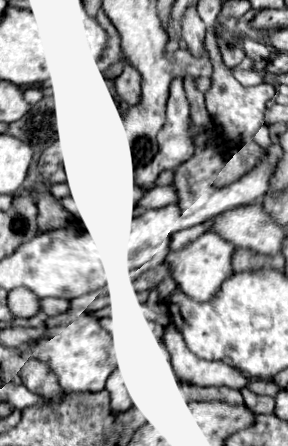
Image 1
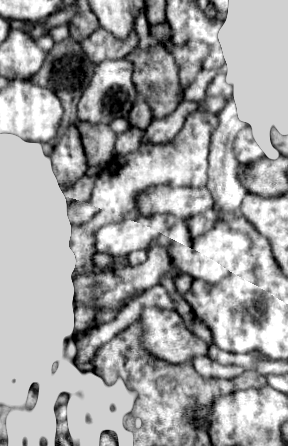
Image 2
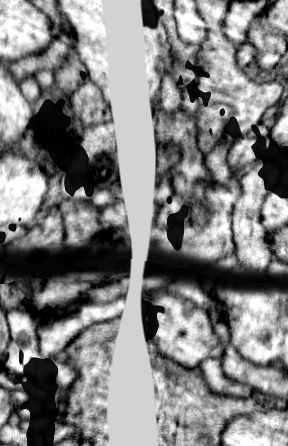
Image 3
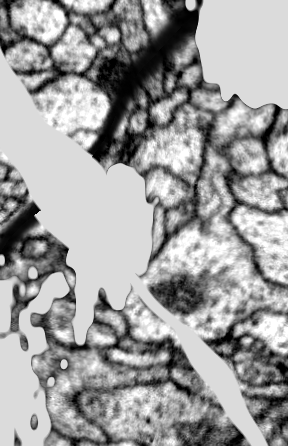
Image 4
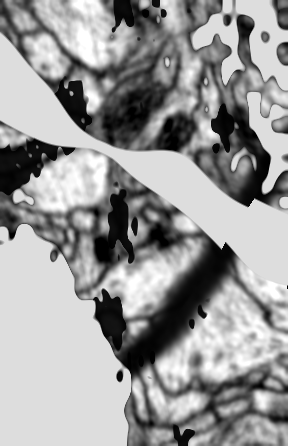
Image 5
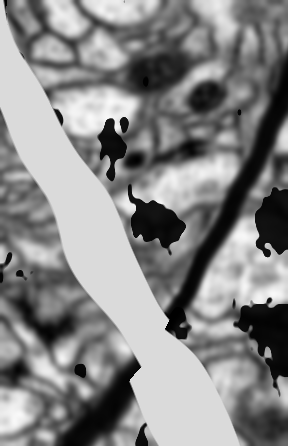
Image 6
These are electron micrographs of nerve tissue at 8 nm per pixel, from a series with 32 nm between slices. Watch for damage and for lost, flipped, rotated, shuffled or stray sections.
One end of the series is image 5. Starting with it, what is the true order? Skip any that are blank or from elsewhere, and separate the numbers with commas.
5, 1, 6, 3, 2, 4

